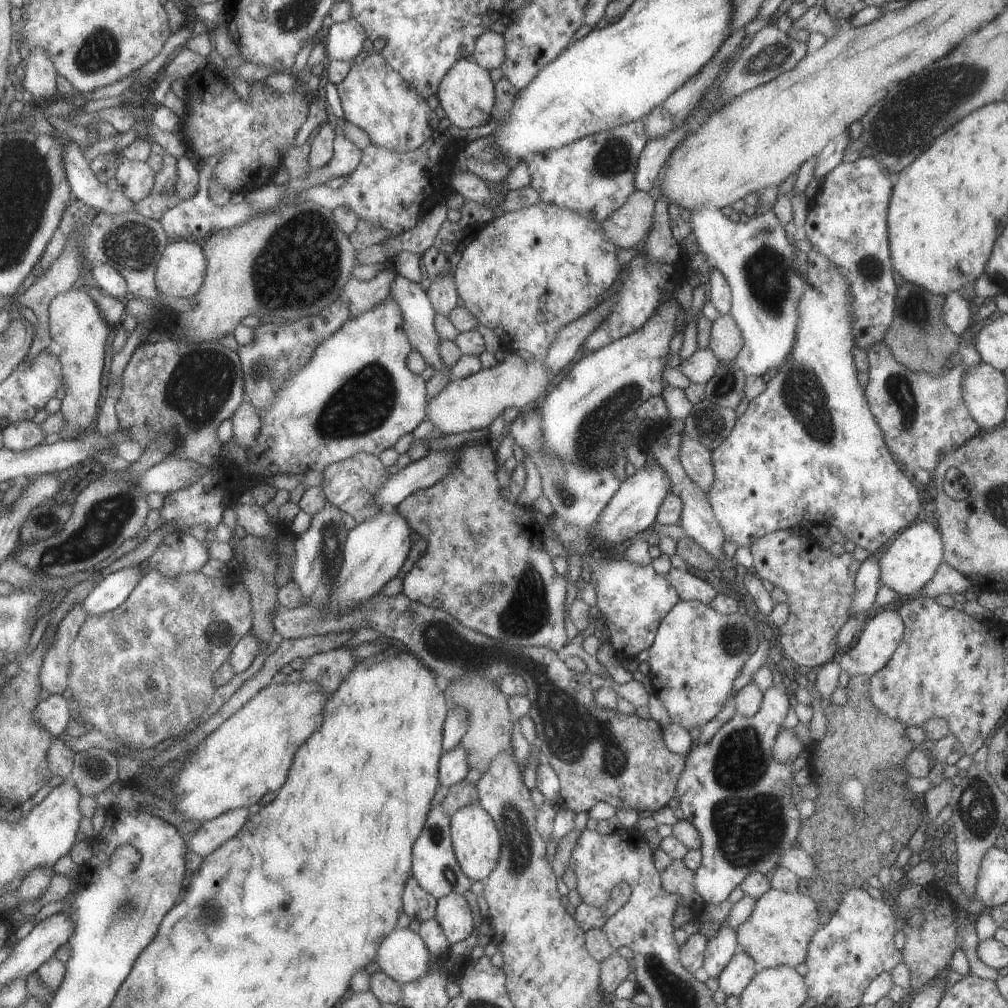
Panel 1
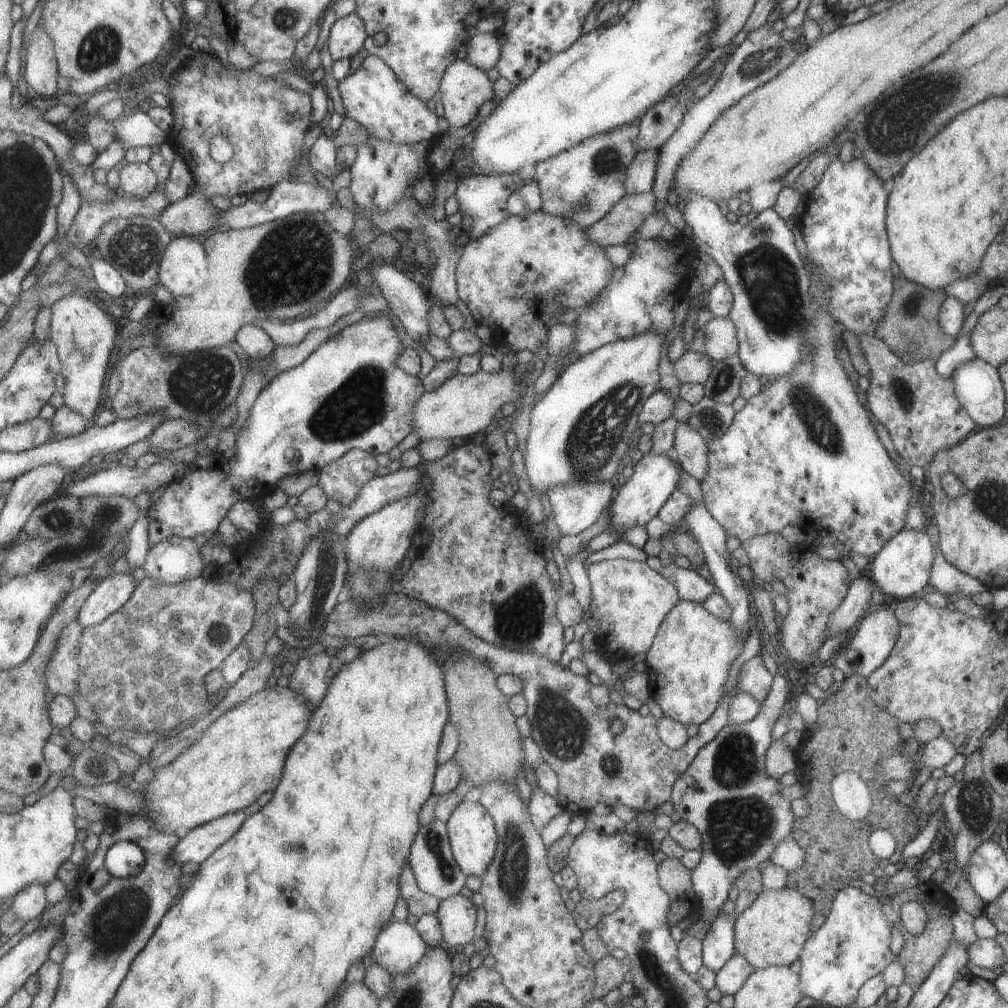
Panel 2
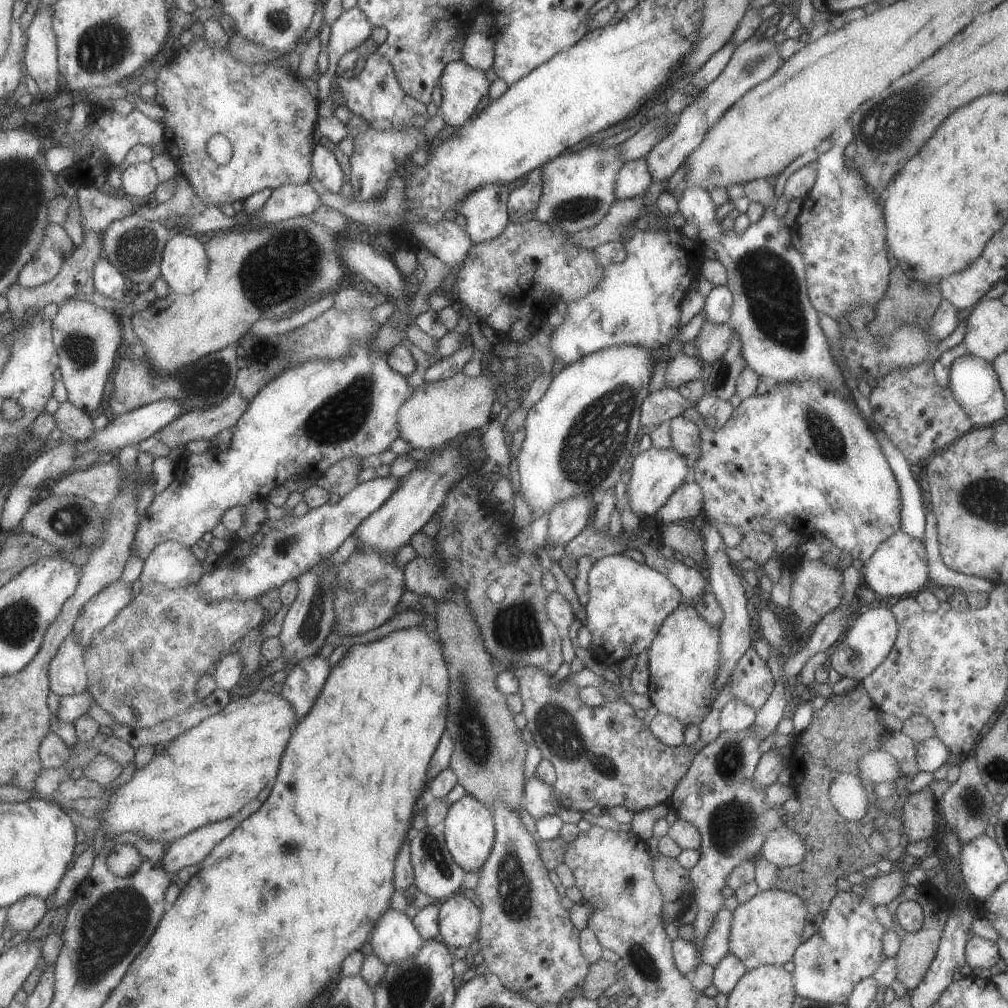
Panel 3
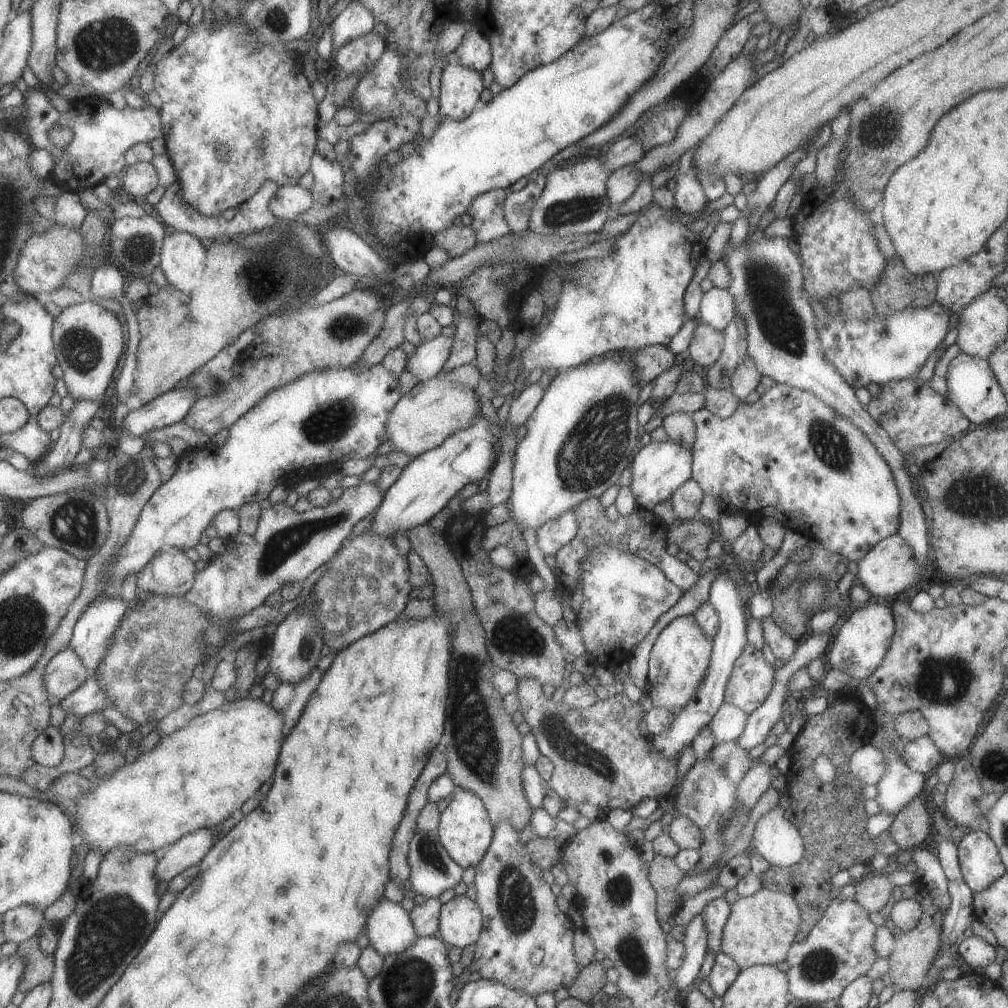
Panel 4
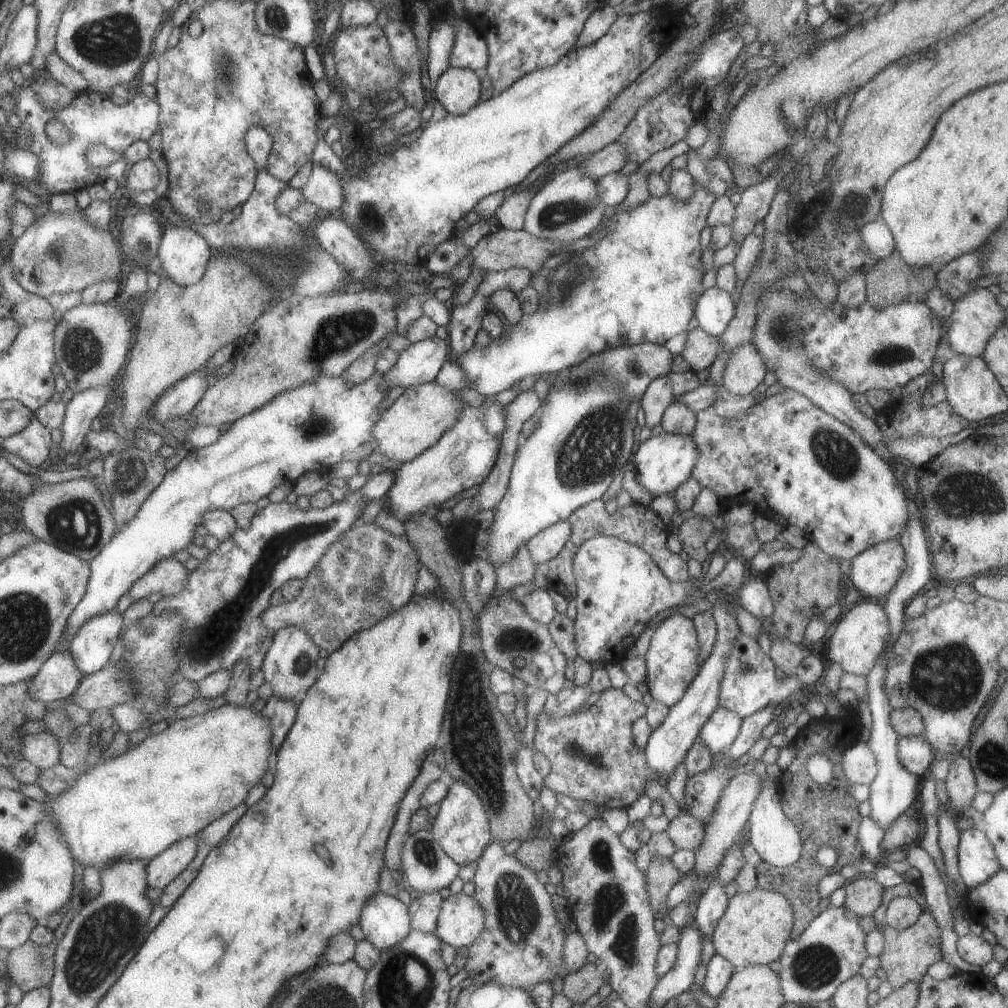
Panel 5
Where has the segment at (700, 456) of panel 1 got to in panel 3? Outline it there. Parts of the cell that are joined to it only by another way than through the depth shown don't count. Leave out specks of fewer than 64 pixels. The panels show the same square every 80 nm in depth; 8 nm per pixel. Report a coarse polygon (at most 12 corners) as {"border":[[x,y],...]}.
{"border":[[669,421],[672,448],[693,468],[701,454],[697,425]]}

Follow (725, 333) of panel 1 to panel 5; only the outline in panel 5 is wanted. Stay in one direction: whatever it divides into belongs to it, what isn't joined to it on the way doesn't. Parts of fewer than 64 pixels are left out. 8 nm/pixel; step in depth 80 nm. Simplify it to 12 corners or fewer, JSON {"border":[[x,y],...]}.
{"border":[[701,327],[688,332],[680,355],[693,372],[707,368],[720,342]]}

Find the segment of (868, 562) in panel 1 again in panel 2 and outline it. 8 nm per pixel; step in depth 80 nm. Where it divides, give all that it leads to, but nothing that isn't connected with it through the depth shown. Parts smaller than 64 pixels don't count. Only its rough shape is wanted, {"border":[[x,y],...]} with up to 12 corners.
{"border":[[867,569],[829,614],[825,640],[850,632],[872,605]]}

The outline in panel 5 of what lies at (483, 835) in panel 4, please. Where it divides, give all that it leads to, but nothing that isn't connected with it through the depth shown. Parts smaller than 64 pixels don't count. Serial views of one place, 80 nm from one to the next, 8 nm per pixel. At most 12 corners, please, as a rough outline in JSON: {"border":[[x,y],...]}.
{"border":[[447,779],[430,831],[459,866],[492,840],[485,809],[464,782]]}

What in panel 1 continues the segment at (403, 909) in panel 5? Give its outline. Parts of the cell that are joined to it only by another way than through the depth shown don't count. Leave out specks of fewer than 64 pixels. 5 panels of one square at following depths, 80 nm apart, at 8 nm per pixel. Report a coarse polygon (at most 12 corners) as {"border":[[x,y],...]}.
{"border":[[395,927],[374,958],[400,985],[421,978],[433,960],[419,935]]}

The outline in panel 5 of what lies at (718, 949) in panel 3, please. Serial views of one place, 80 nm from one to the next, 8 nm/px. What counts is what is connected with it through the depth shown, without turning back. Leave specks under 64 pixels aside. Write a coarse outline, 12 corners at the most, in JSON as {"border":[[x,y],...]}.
{"border":[[714,877],[700,894],[693,915],[702,936],[711,939],[728,897]]}

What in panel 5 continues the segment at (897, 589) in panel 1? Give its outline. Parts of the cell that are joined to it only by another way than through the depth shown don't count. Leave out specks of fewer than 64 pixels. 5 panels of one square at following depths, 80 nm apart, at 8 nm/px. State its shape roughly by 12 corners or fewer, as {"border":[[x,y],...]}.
{"border":[[897,537],[868,546],[847,576],[864,600],[887,595],[906,567]]}

